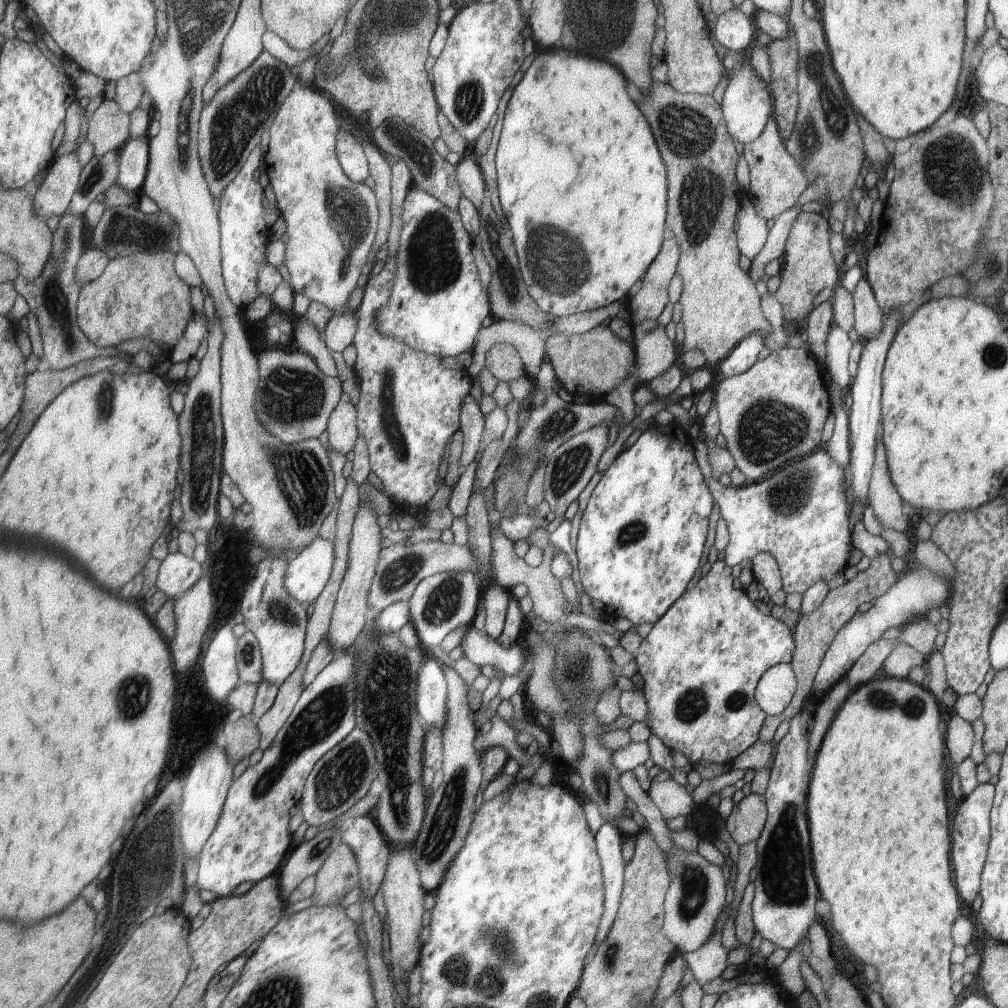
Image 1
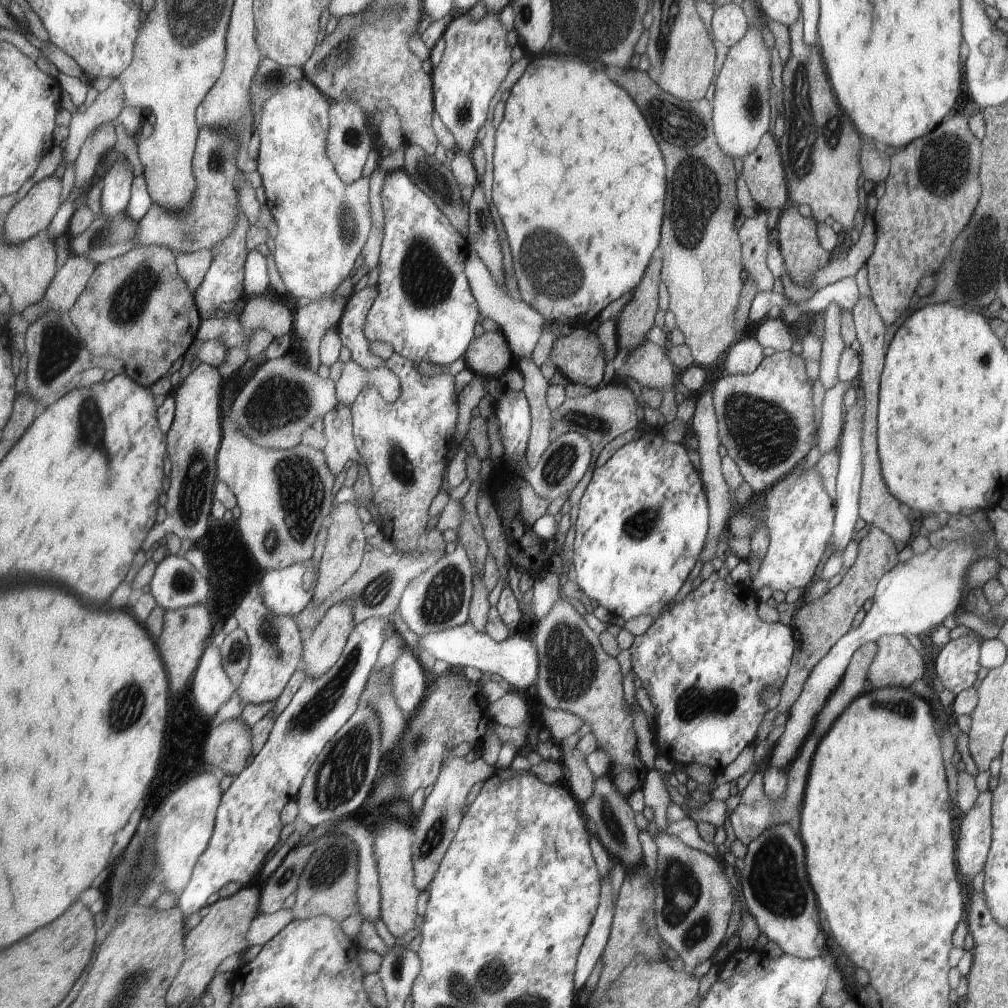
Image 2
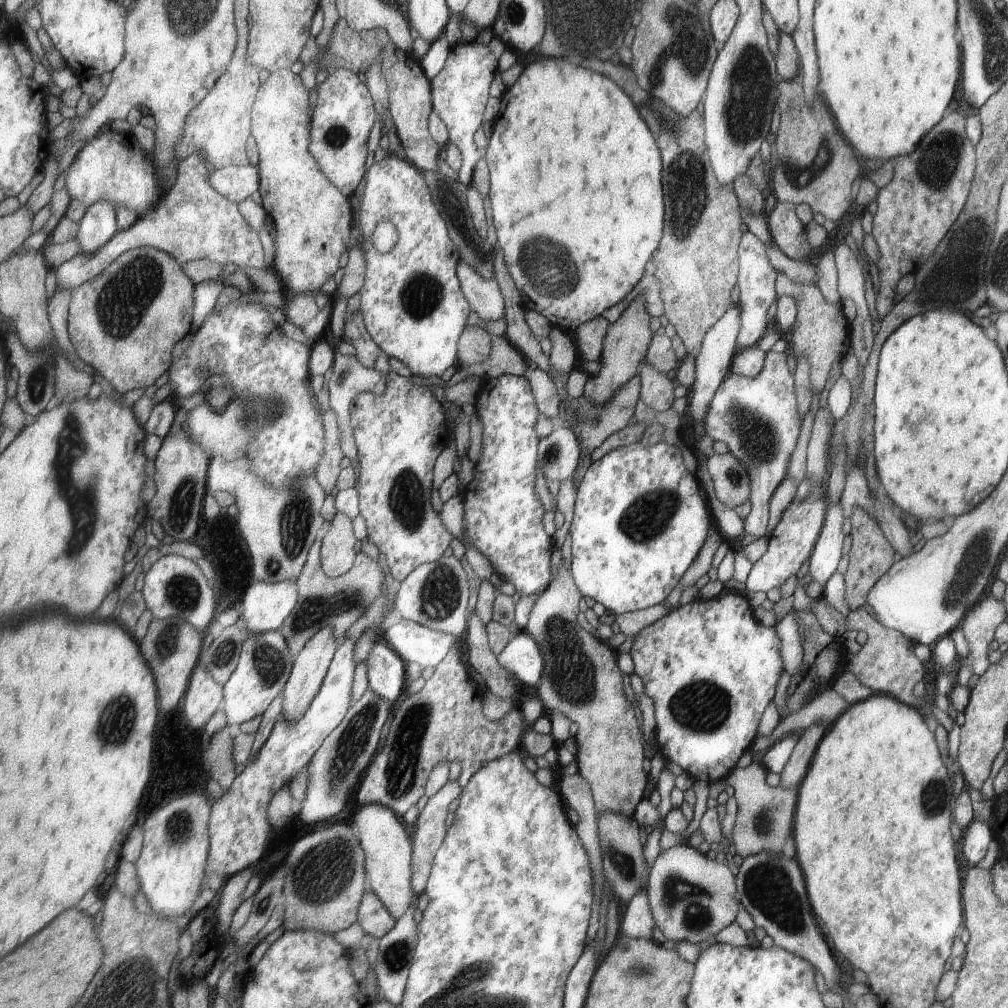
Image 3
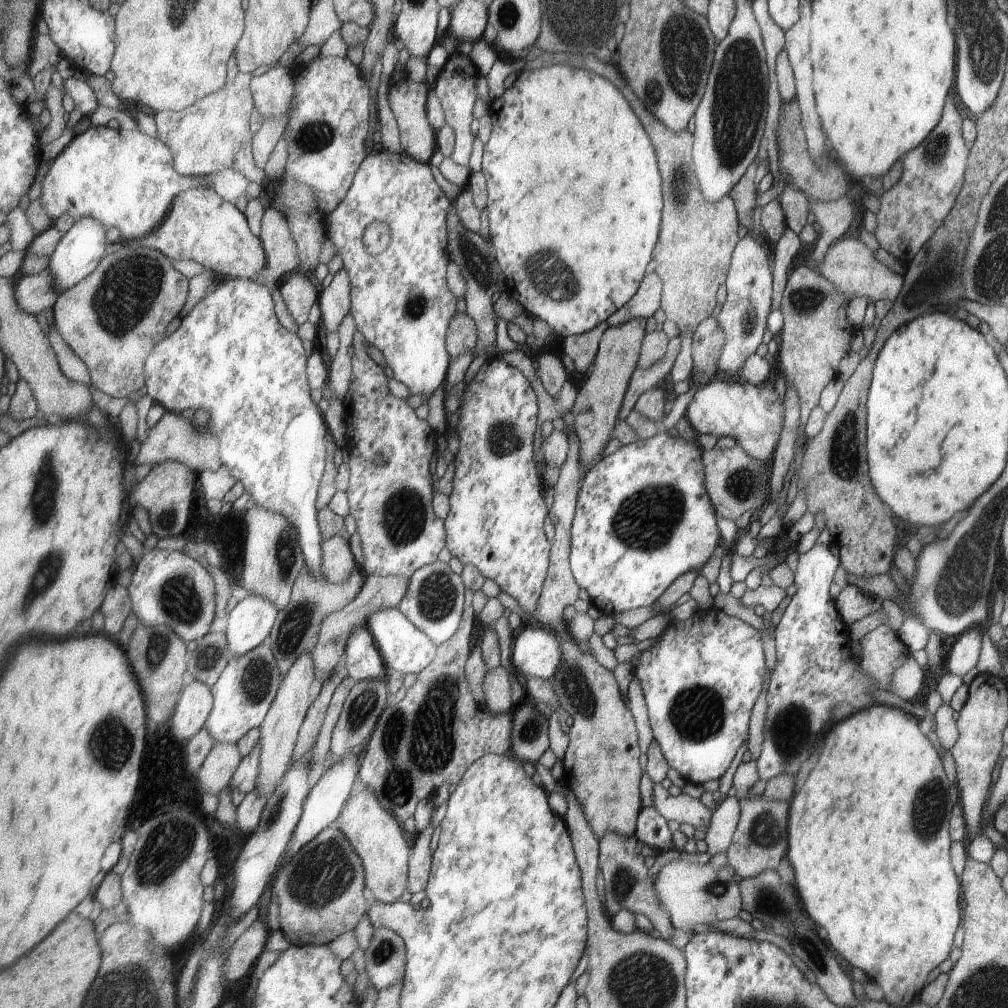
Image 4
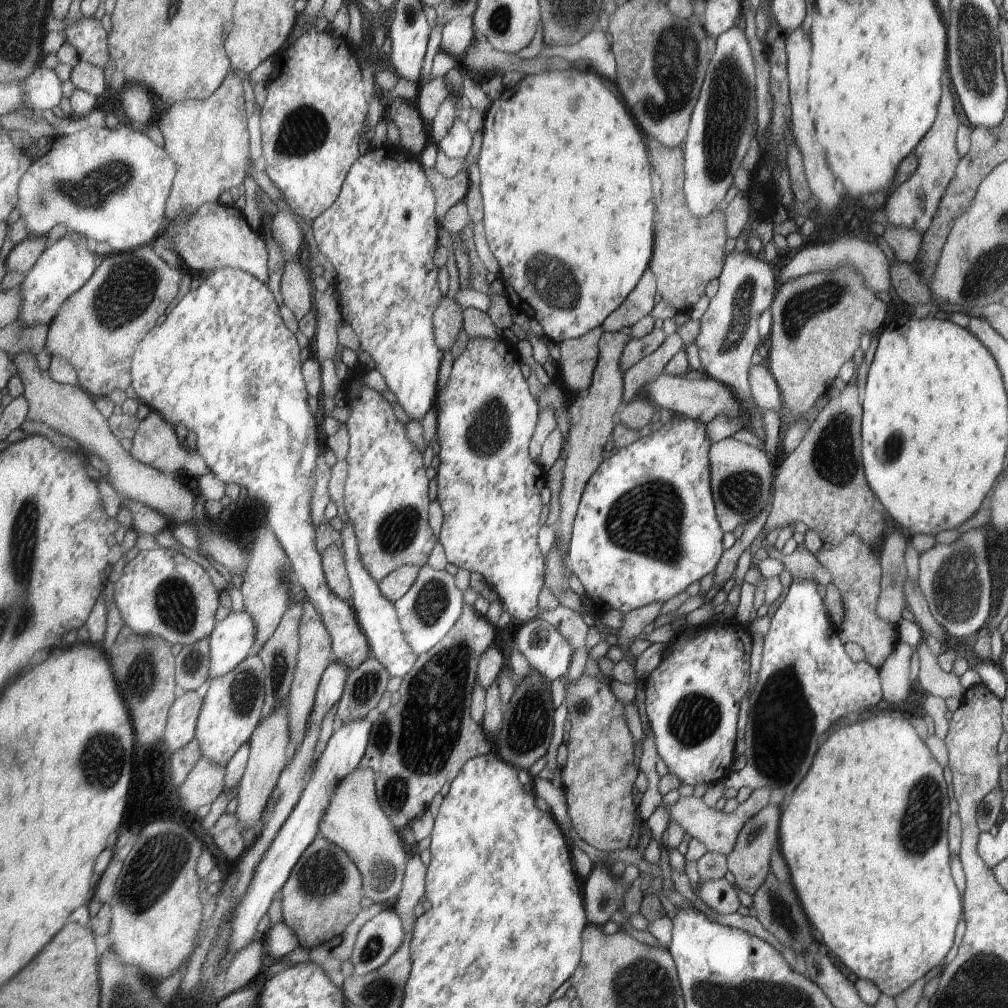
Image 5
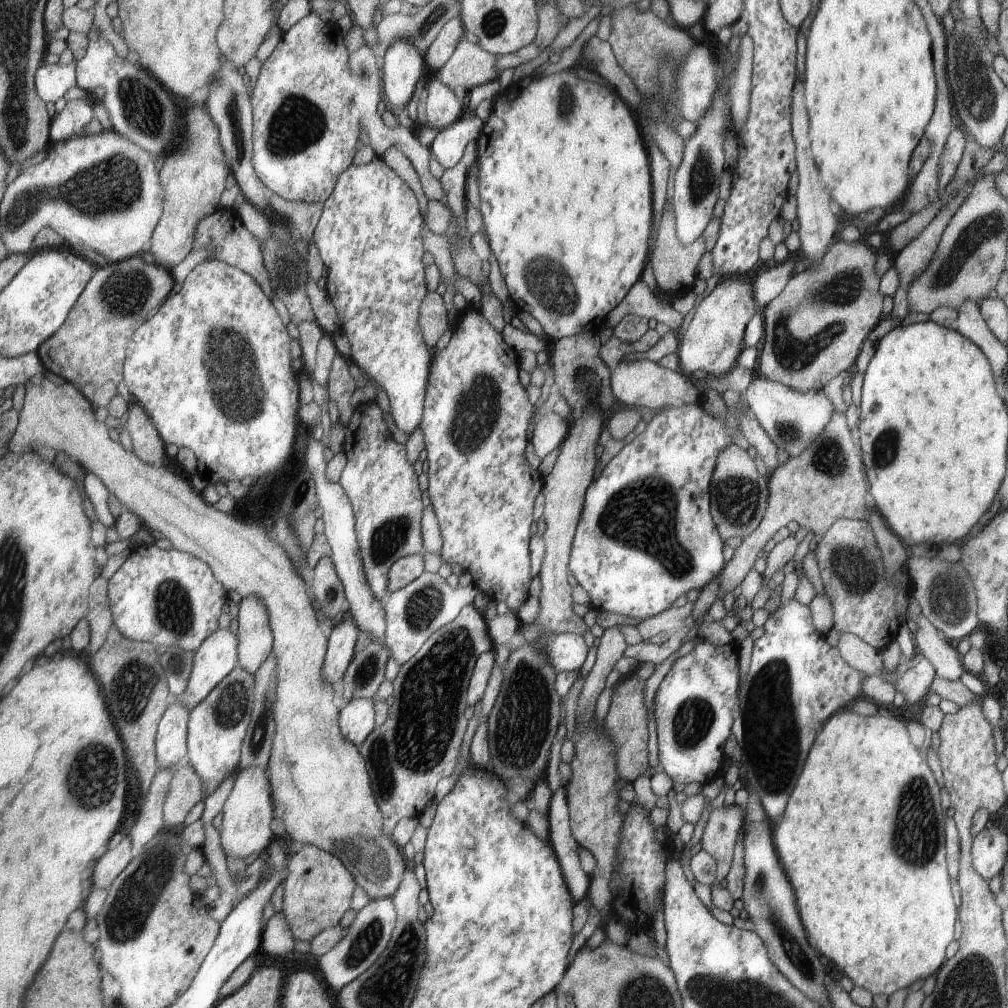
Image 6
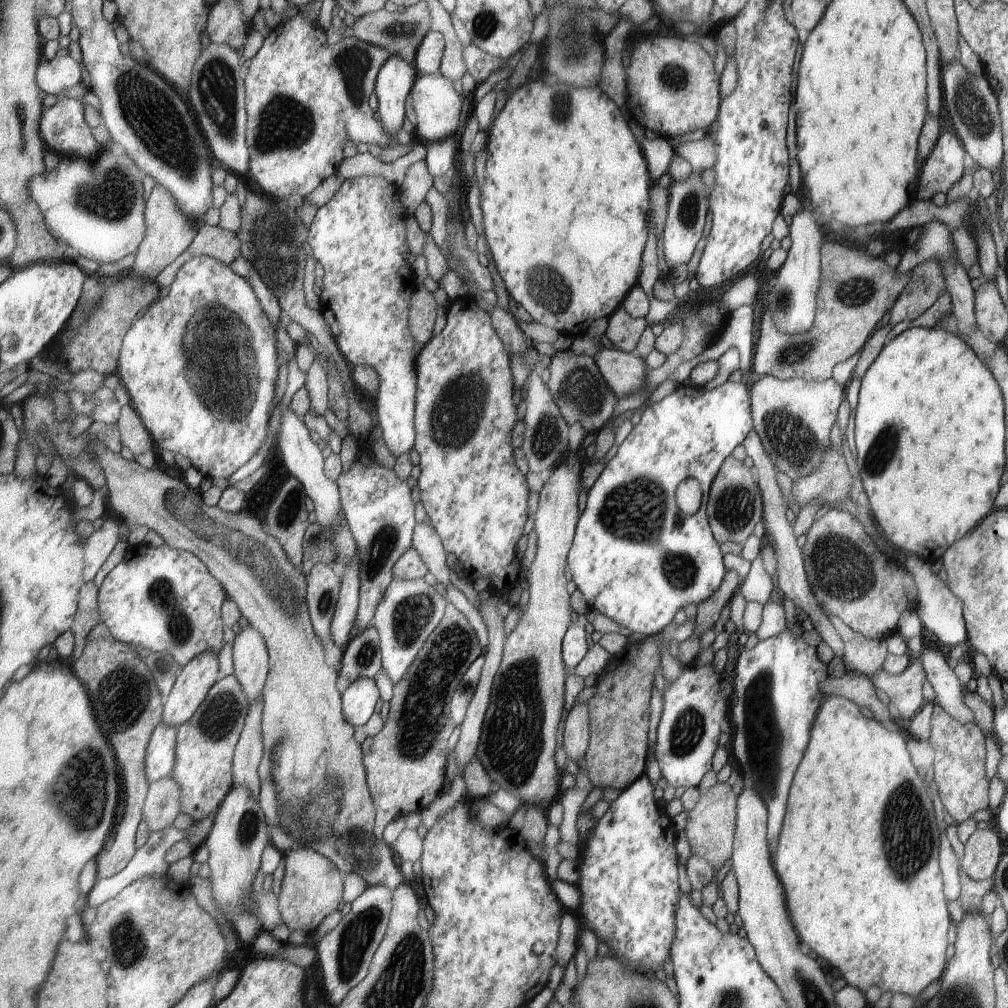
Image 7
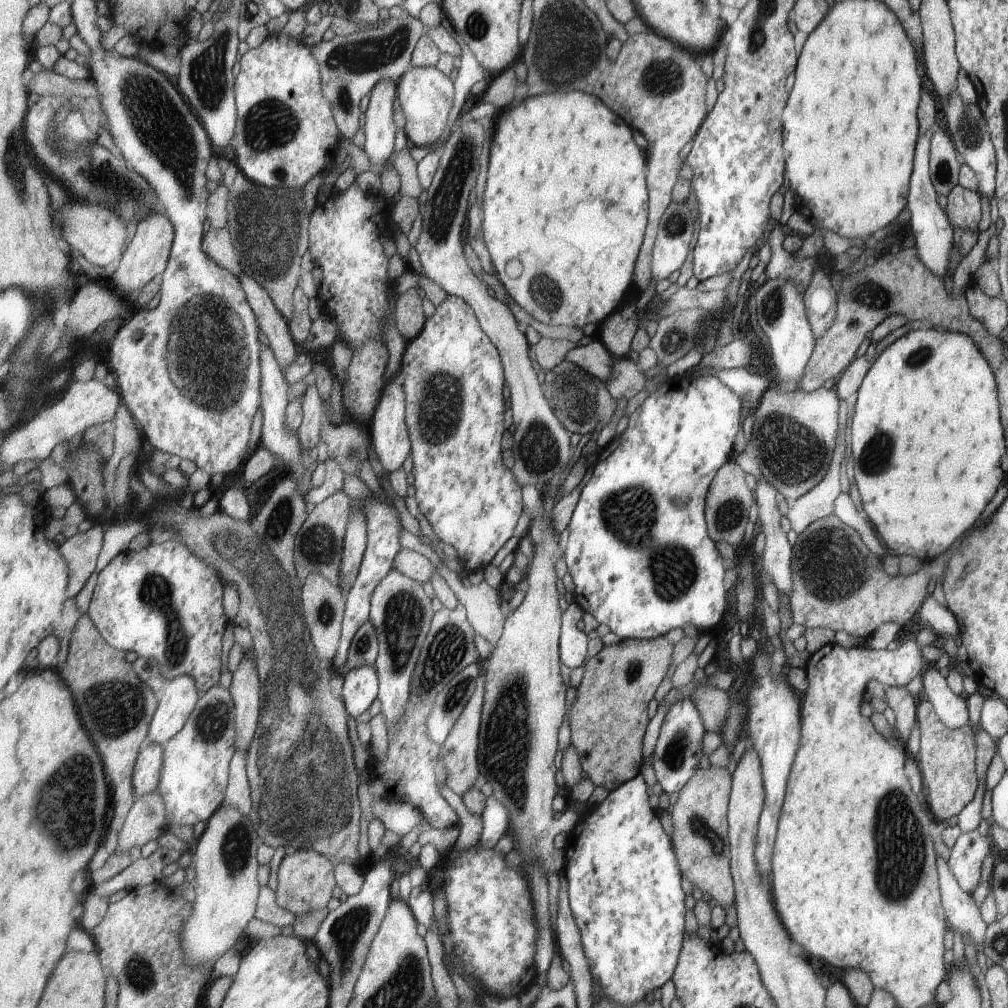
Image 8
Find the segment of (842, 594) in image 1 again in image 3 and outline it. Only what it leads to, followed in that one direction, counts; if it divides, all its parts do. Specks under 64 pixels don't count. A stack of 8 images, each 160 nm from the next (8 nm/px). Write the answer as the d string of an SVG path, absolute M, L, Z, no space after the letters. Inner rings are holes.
M861 508L853 510L851 520L852 543L848 551L848 565L845 570L845 600L849 610L862 607L866 602L866 594L880 576L892 566L895 551L887 542L874 518Z

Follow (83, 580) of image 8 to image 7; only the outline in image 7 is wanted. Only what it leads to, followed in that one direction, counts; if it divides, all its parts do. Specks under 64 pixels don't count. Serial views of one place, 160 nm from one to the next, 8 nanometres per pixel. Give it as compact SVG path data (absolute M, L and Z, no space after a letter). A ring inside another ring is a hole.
M109 517L105 519L105 522L101 527L86 540L85 544L85 568L84 568L84 581L95 580L97 572L101 570L101 566L107 562L109 554L115 550L115 546L122 540L120 536L121 524L117 520Z

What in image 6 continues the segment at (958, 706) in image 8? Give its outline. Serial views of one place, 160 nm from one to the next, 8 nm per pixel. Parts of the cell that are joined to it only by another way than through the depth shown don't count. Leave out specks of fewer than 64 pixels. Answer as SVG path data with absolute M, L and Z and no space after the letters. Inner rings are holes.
M919 613L914 622L917 624L917 630L913 634L916 652L921 653L933 665L936 677L957 681L964 671L962 657L949 645L948 640L941 638L943 633L927 617Z

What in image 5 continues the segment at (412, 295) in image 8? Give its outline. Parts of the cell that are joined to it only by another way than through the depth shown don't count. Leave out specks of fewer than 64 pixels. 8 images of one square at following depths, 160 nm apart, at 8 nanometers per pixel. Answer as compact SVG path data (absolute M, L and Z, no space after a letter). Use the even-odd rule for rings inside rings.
M445 297L434 314L434 327L436 328L436 341L443 350L451 350L455 340L464 330L466 318L461 304Z

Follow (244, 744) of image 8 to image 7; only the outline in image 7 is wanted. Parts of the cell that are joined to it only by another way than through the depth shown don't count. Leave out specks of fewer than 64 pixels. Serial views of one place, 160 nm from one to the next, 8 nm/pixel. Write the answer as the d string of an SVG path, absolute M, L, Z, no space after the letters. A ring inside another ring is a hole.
M250 624L236 636L233 644L234 676L249 696L249 706L264 698L270 670L268 645L263 634Z

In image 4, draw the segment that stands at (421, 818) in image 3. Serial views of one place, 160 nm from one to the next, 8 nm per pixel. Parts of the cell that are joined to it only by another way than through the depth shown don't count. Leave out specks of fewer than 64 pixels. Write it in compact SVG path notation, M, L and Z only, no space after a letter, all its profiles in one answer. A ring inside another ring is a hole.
M429 825L423 832L418 833L412 855L410 856L410 871L408 872L409 892L425 891L432 871L434 852L431 852L431 836L435 827Z

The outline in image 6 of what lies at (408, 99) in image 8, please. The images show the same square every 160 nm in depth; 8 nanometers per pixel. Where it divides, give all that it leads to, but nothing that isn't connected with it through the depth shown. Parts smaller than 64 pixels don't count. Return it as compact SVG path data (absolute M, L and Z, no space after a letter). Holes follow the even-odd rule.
M436 76L431 77L428 86L426 125L441 131L458 121L463 114L463 102L449 85L443 84Z

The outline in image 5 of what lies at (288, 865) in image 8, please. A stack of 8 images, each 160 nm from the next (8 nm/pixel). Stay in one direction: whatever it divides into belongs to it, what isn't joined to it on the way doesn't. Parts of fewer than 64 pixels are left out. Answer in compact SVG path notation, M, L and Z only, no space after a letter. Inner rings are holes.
M322 832L305 850L281 890L283 920L294 930L300 946L311 950L343 934L363 910L364 876L355 861Z

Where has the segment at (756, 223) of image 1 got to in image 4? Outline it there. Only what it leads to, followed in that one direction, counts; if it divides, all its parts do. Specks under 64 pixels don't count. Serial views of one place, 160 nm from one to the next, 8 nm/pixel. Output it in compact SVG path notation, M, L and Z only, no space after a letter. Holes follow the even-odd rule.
M748 234L737 242L731 254L731 264L725 279L726 298L715 317L725 337L720 355L716 358L716 372L737 372L742 368L744 360L755 353L761 344L771 304L771 270L765 254L762 246Z

